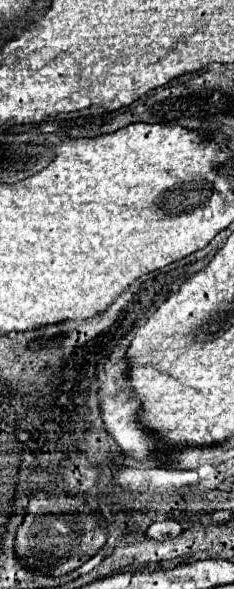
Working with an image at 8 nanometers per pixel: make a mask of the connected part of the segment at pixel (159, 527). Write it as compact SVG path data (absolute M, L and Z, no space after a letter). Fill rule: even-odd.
M163 520L163 522L153 522L147 528L147 536L153 540L167 540L171 536L181 534L181 530L183 530L183 526L177 520Z

